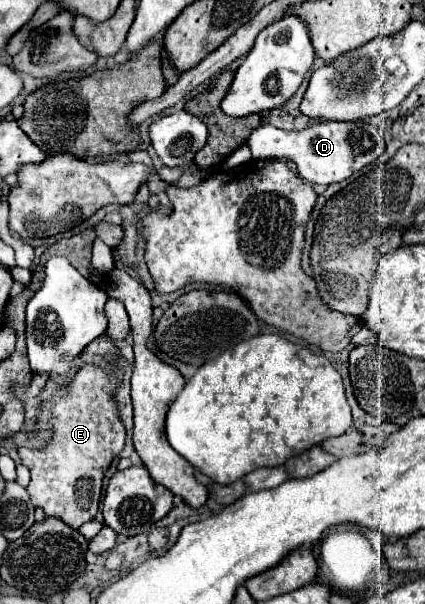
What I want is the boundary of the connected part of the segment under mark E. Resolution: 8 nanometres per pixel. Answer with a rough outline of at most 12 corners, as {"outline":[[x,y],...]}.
{"outline":[[85,364],[51,400],[51,438],[19,446],[33,506],[95,518],[125,446],[121,368]]}

